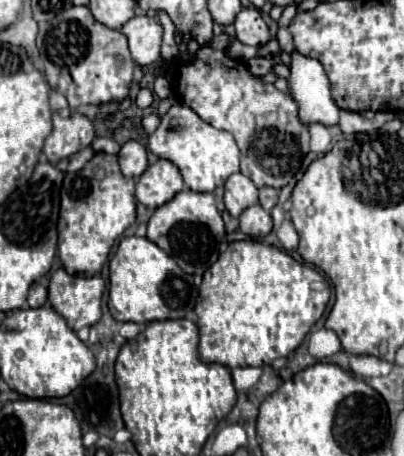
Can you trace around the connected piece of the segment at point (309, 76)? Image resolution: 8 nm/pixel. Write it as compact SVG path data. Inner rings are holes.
M293 52L289 88L299 106L303 124L321 122L333 126L339 122L339 108L331 96L329 78L319 60Z

